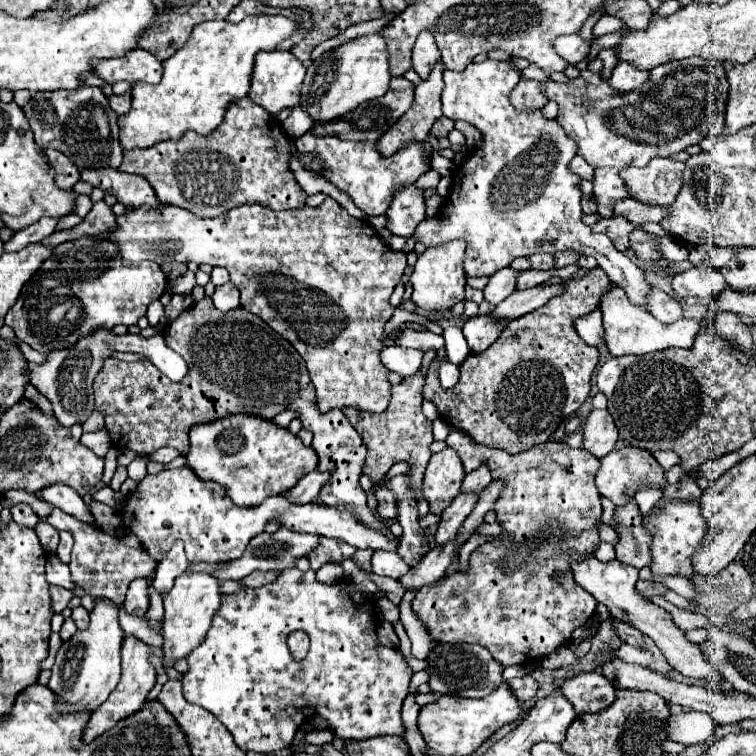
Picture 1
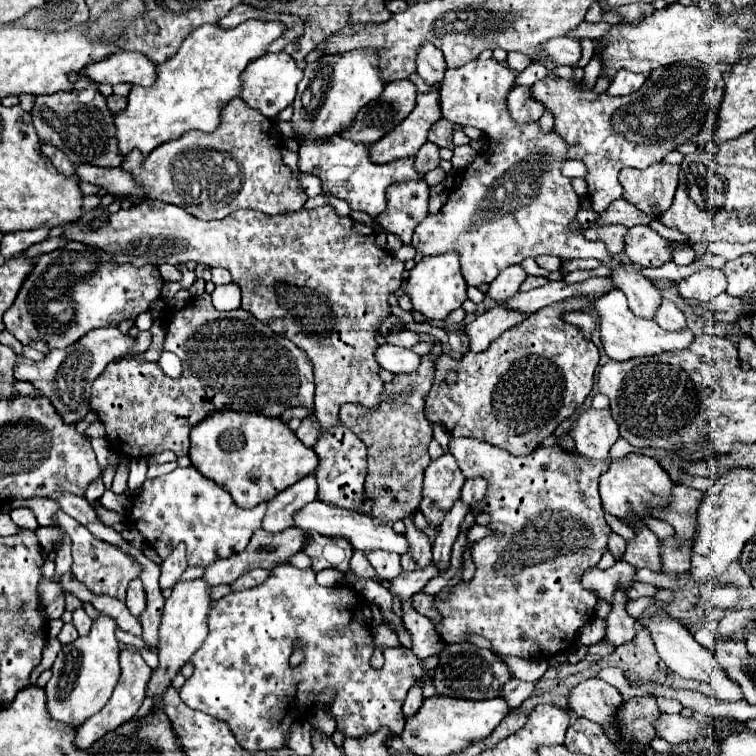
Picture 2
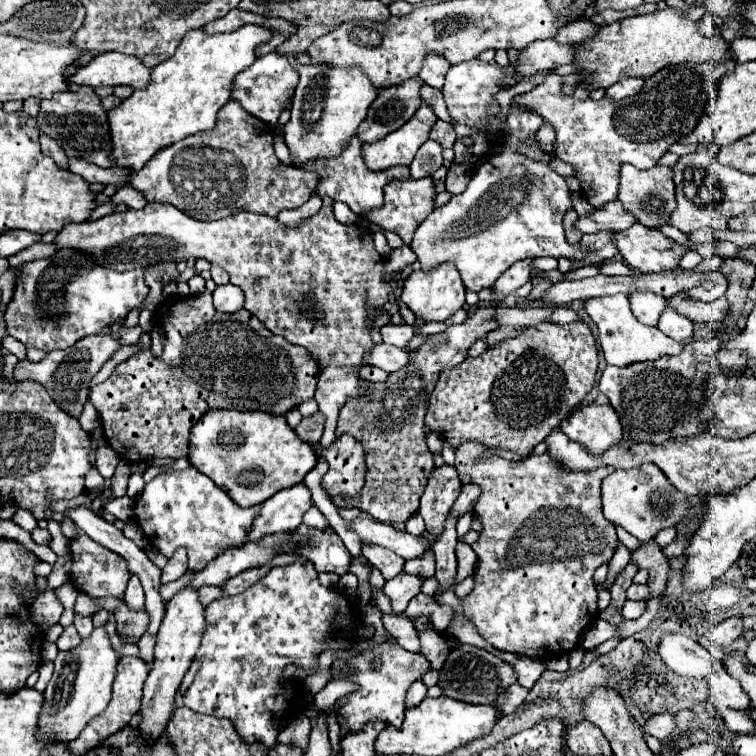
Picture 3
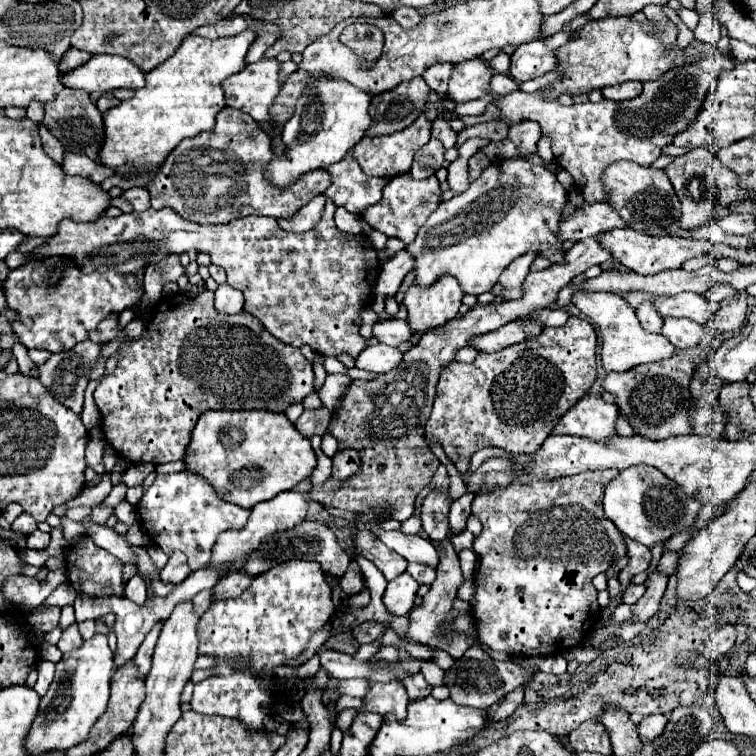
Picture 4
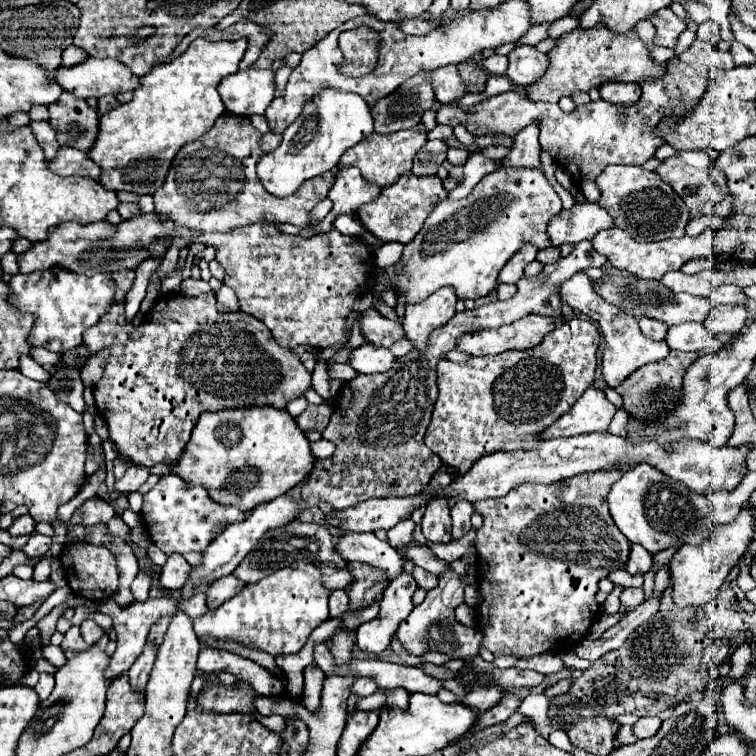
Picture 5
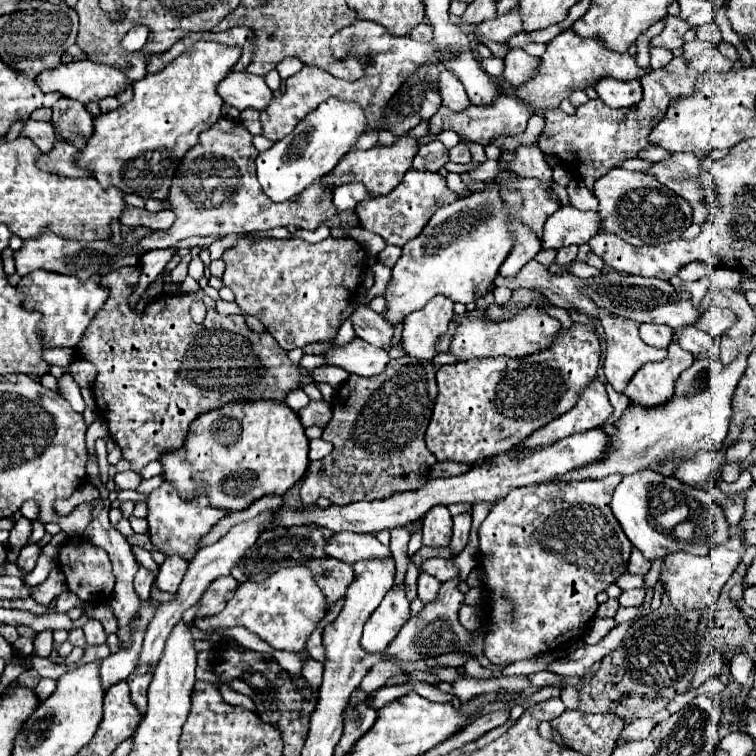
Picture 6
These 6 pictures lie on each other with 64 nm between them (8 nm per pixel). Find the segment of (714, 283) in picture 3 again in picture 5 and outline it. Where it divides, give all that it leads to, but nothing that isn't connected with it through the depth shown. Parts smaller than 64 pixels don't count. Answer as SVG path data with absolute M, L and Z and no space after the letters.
M718 286L710 294L712 304L746 304L746 294L736 286Z

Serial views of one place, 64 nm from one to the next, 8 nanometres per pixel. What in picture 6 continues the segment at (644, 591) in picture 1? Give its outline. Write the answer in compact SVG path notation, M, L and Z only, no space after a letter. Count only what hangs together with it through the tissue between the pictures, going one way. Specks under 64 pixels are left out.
M644 588L622 592L618 602L620 602L620 606L642 606L642 602L644 602Z

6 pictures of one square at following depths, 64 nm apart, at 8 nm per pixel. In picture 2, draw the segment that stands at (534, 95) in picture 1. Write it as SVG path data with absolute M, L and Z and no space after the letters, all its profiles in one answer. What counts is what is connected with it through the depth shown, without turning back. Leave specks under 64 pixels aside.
M514 86L510 92L508 110L512 112L512 118L516 118L516 122L528 122L538 120L542 116L544 104L532 96L530 86Z

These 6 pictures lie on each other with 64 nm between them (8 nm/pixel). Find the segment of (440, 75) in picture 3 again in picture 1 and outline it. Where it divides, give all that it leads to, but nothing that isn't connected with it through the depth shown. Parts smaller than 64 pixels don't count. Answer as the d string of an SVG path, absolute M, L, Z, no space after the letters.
M422 30L416 38L416 44L412 48L412 66L418 72L420 78L428 76L428 72L432 70L432 64L436 62L436 58L440 58L440 50L436 48L434 36L430 30Z

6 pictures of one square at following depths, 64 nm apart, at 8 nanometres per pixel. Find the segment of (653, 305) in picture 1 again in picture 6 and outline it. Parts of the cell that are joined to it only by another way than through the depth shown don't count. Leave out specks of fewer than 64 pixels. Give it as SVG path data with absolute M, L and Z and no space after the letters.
M688 324L682 328L682 332L678 332L676 342L680 344L682 350L692 352L694 356L702 356L710 348L712 338L704 330L700 330L696 324Z

